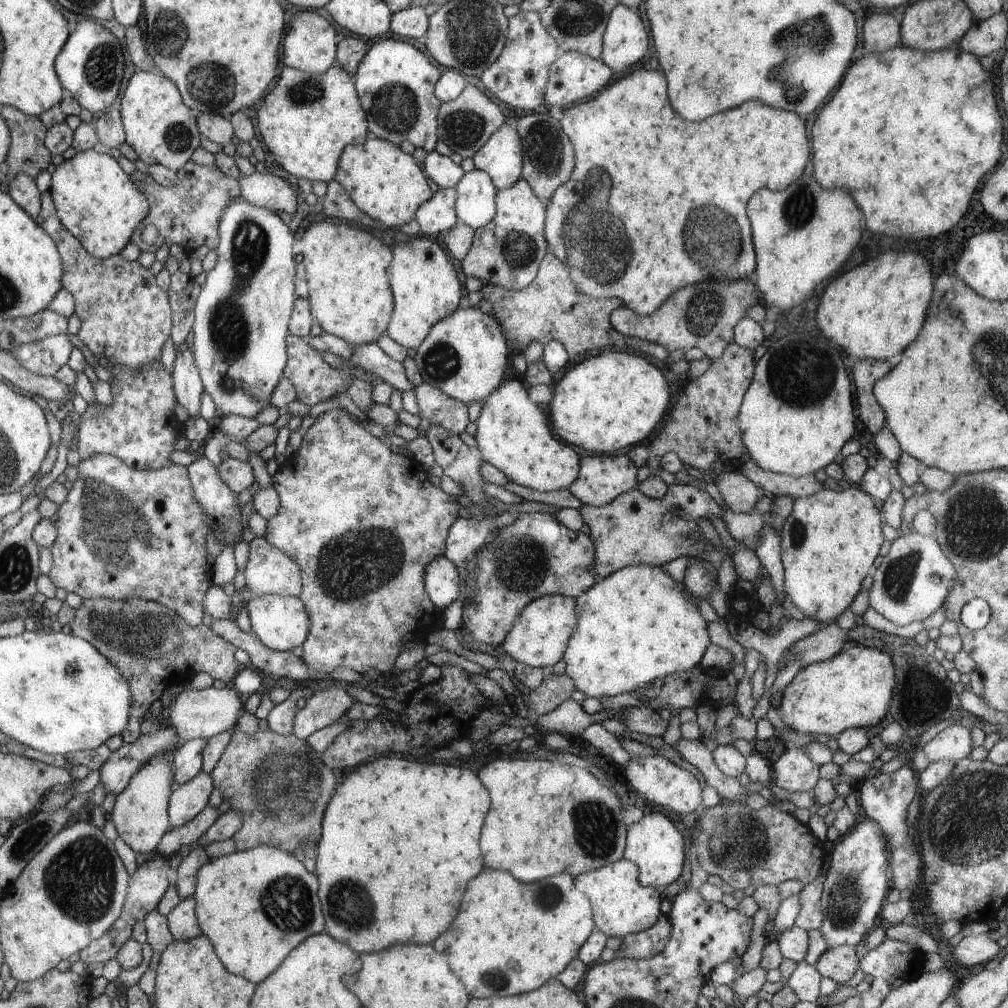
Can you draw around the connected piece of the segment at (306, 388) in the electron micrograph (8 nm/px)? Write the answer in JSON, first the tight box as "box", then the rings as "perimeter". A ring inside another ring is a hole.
{"box":[284,335,352,406],"perimeter":[[[290,335],[287,344],[289,358],[288,366],[284,370],[284,378],[290,380],[294,385],[297,400],[312,406],[318,402],[329,400],[334,394],[347,393],[347,384],[352,376],[328,365],[322,359],[322,352],[318,352],[317,348],[314,348],[303,337]]]}

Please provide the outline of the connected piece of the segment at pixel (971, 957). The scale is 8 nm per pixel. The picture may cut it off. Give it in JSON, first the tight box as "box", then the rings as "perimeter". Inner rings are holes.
{"box":[953,933,1002,968],"perimeter":[[[987,933],[964,937],[954,948],[953,956],[956,962],[964,968],[970,968],[974,964],[987,963],[996,958],[1002,951],[996,942]]]}

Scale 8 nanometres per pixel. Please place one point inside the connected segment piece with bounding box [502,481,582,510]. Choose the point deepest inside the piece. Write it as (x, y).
(562, 498)

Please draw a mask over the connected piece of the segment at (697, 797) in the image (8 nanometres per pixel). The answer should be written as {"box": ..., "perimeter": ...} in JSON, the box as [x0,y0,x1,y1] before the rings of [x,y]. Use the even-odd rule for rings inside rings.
{"box":[624,754,702,815],"perimeter":[[[633,754],[632,756],[631,761],[624,767],[624,774],[632,796],[639,795],[648,802],[654,802],[658,806],[664,806],[664,808],[682,815],[694,812],[702,804],[702,788],[700,788],[698,780],[694,778],[694,774],[674,766],[672,762],[668,762],[662,756],[654,755],[644,758],[636,757]]]}

